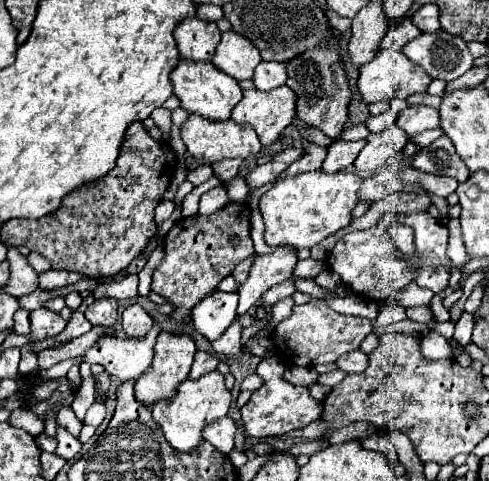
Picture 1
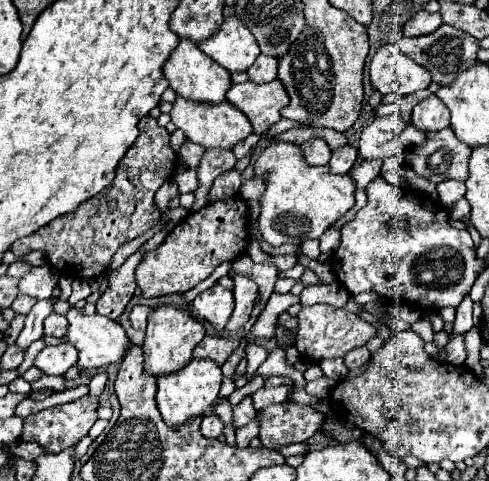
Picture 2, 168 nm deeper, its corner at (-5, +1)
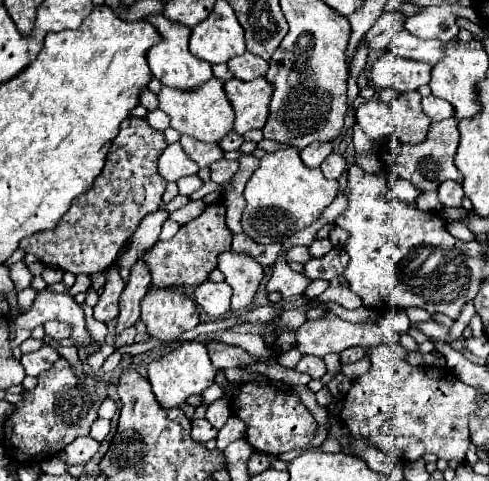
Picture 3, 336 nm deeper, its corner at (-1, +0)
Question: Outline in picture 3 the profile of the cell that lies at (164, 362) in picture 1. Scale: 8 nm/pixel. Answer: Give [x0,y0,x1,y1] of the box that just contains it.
[140,288,200,342]

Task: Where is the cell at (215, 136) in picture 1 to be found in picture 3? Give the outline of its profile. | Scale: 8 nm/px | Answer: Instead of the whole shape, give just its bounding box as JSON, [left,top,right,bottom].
[160,78,234,144]

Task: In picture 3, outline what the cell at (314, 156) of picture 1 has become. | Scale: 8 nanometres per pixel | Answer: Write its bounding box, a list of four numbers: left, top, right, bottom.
[300,142,332,168]

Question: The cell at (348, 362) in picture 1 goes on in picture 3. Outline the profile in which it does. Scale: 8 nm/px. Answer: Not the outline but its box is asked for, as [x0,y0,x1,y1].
[340,348,366,364]

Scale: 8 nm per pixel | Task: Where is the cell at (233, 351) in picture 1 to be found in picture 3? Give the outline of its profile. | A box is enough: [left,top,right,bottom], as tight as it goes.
[218,252,264,312]

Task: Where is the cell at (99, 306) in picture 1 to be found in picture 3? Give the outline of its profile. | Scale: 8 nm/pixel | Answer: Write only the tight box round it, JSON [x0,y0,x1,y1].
[94,266,124,322]

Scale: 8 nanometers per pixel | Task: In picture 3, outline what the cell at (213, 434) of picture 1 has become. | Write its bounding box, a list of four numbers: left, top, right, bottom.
[192,418,218,442]

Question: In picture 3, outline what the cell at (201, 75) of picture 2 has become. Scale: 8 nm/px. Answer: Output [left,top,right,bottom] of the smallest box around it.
[148,14,212,90]

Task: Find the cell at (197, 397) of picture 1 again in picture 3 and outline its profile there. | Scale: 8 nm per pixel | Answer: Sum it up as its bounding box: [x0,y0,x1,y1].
[148,342,216,410]

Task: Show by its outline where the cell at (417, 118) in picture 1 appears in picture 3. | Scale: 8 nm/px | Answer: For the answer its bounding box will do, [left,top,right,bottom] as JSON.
[422,96,454,122]

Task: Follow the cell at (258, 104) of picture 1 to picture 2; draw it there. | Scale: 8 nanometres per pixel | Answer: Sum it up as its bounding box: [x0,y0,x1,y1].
[226,79,290,135]

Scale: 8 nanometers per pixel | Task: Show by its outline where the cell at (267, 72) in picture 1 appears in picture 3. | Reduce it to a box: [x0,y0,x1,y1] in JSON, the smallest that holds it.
[228,54,268,80]

